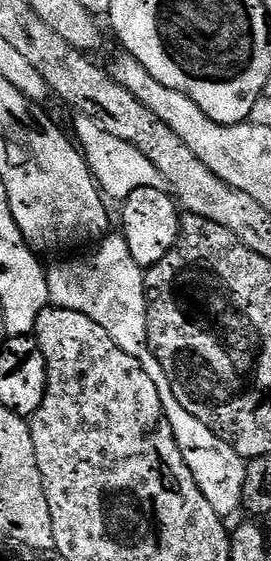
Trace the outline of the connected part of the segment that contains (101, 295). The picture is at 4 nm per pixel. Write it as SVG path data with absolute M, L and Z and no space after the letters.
M111 233L101 239L94 249L89 251L91 254L87 258L70 256L67 262L58 262L46 270L51 303L65 310L80 312L88 316L88 320L96 320L96 324L100 324L100 328L104 328L104 332L108 332L108 336L112 336L112 340L116 340L128 356L140 360L144 372L148 372L152 384L156 384L156 392L160 392L160 404L176 436L176 444L200 492L204 492L204 500L208 500L208 504L212 504L212 508L223 516L239 513L246 462L219 434L196 420L196 416L192 416L192 412L176 400L176 392L172 392L168 376L164 376L160 360L156 360L150 345L146 343L146 280L143 267L132 260L132 252L128 252L128 244L121 233Z

